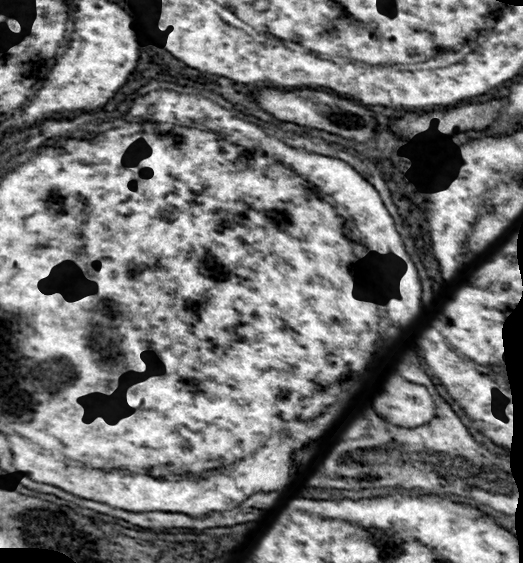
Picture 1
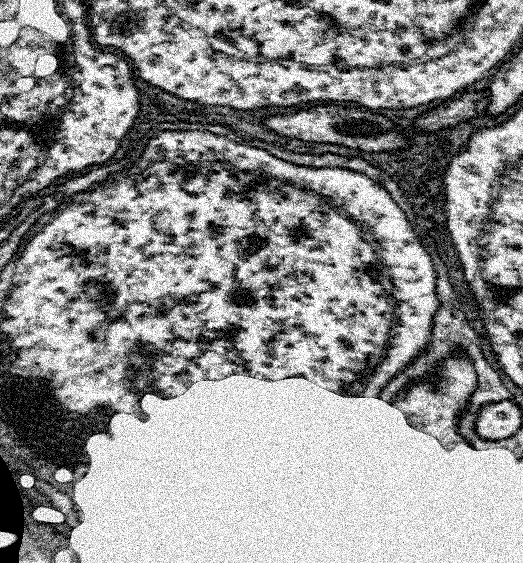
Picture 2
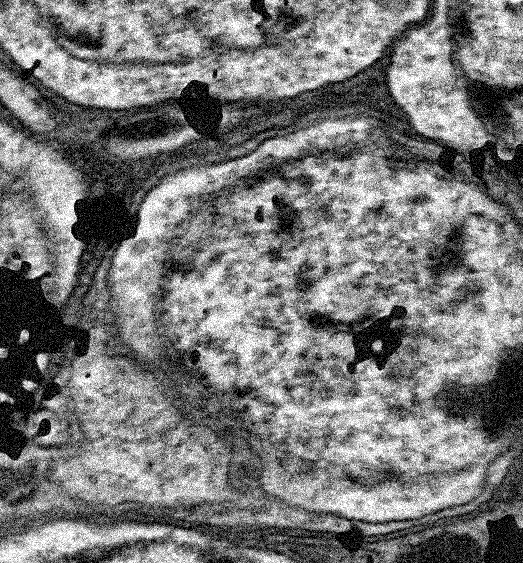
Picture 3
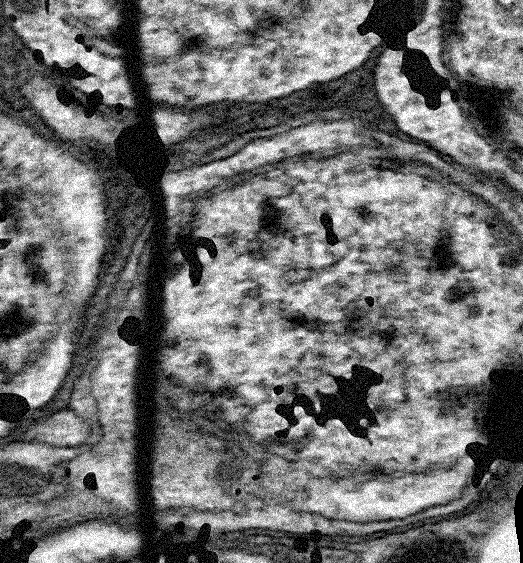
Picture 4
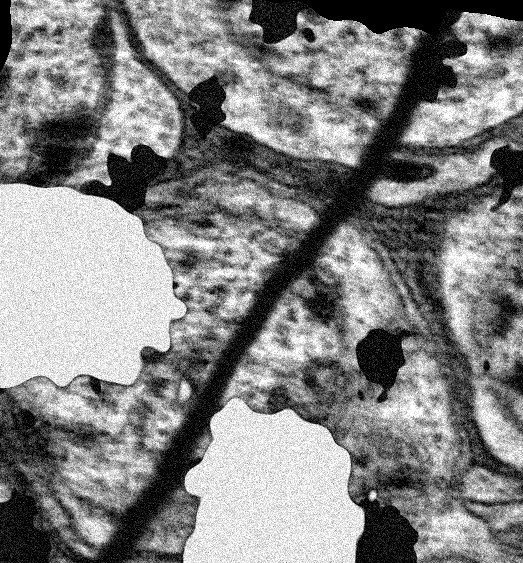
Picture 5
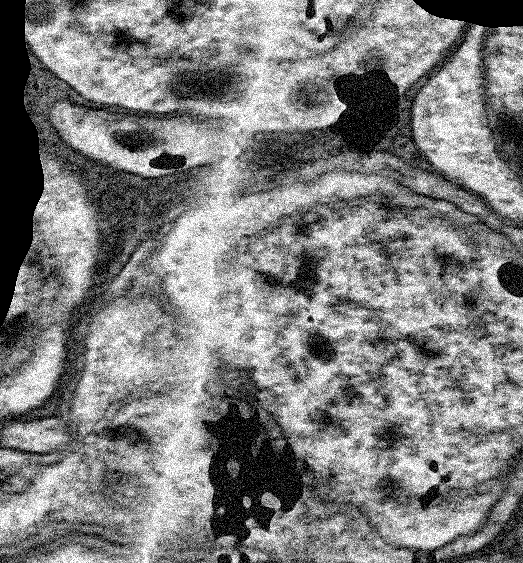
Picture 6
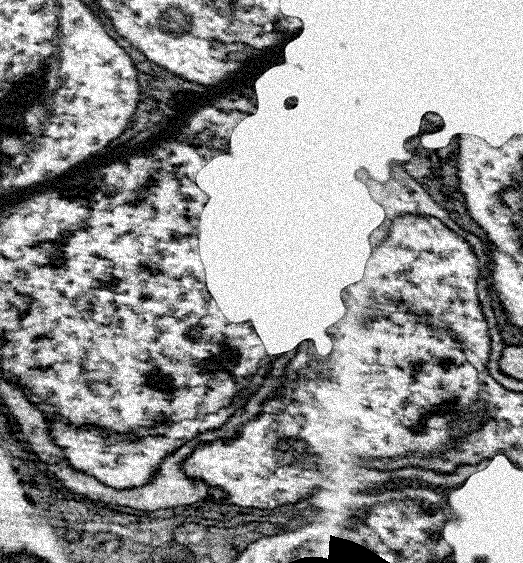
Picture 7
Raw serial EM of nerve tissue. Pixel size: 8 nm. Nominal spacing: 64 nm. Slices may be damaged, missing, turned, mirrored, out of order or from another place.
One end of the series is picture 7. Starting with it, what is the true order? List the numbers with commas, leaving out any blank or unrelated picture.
7, 6, 5, 4, 3, 2, 1

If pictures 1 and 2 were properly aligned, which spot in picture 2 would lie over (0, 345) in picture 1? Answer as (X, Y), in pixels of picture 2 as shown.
(43, 404)

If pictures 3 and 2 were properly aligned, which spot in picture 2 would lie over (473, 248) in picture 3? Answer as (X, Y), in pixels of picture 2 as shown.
(67, 277)

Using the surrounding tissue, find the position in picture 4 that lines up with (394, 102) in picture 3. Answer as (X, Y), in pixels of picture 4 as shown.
(382, 102)

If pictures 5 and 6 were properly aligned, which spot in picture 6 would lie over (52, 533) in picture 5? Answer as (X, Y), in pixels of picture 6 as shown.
(506, 531)

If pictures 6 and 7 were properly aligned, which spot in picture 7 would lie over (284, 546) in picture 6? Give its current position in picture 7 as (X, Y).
(268, 483)

